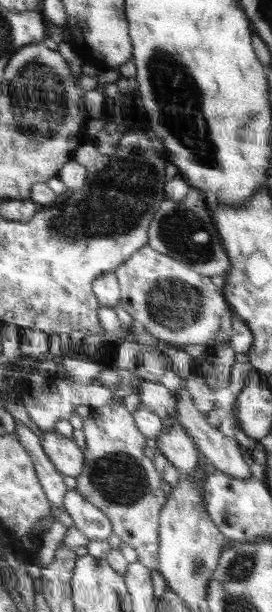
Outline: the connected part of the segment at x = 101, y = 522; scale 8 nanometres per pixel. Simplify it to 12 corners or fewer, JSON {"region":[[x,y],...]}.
{"region":[[76,489],[63,508],[89,540],[112,533],[111,520]]}

